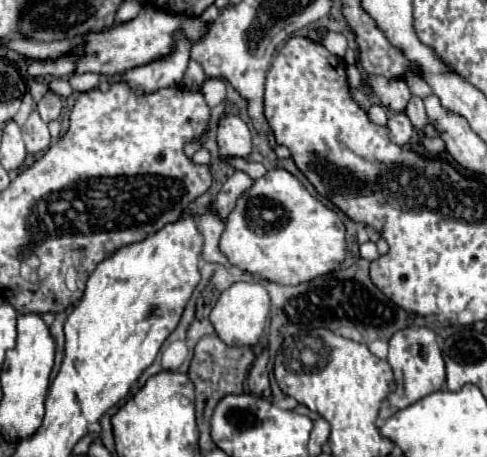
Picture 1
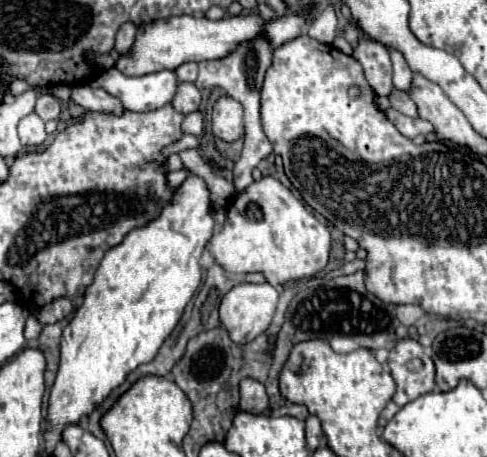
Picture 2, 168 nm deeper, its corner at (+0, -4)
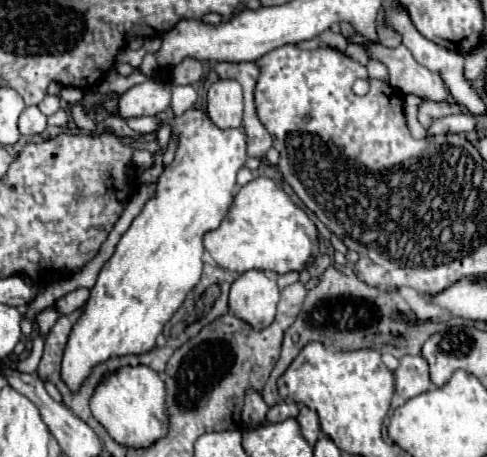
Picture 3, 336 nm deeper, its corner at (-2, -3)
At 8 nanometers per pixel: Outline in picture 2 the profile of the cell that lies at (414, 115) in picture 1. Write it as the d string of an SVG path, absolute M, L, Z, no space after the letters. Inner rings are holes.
M386 47L386 49L390 53L392 67L394 67L394 85L400 91L408 91L410 89L410 83L412 83L412 71L410 71L404 55L400 51L396 51L394 47Z

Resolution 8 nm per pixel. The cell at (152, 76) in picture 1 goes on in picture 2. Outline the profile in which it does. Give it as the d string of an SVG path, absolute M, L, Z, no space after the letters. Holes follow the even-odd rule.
M106 69L92 81L94 87L102 87L120 97L124 109L134 113L154 111L172 101L178 81L174 71L158 71L142 77L126 77L118 69Z

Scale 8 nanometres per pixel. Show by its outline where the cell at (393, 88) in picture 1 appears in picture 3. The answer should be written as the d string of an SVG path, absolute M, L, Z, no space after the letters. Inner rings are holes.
M422 102L418 106L418 122L428 128L432 120L448 116L448 114L458 114L460 106L458 104L446 104L446 106L438 106L436 102Z

